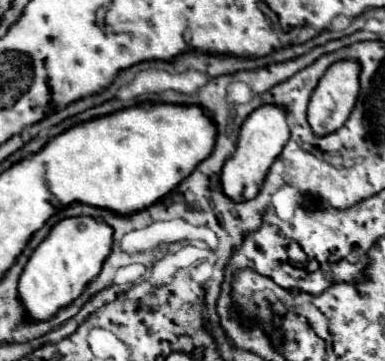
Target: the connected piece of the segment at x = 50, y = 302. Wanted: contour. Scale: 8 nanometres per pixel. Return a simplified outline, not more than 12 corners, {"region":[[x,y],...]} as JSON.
{"region":[[67,217],[19,279],[29,319],[51,319],[99,275],[113,229]]}

